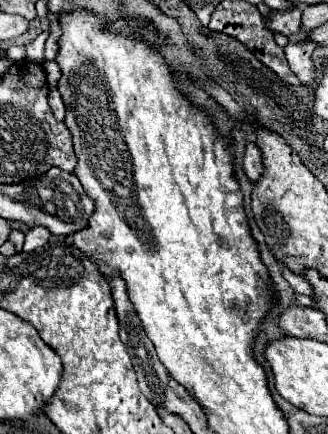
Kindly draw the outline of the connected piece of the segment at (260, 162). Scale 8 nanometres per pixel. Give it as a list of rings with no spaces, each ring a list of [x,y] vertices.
[[[250,142],[250,144],[246,146],[244,170],[246,170],[246,174],[248,174],[248,178],[250,178],[252,182],[260,180],[260,174],[264,174],[264,158],[262,158],[262,154],[260,154],[260,148],[258,148],[254,142]]]

